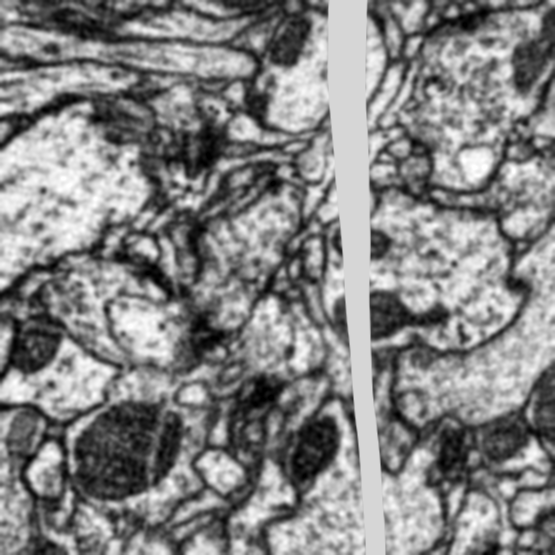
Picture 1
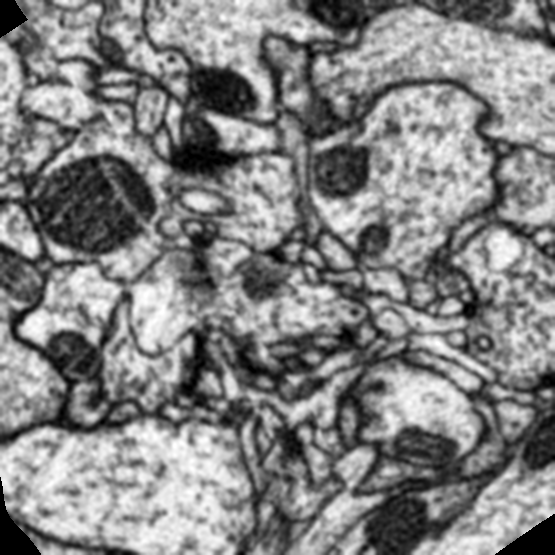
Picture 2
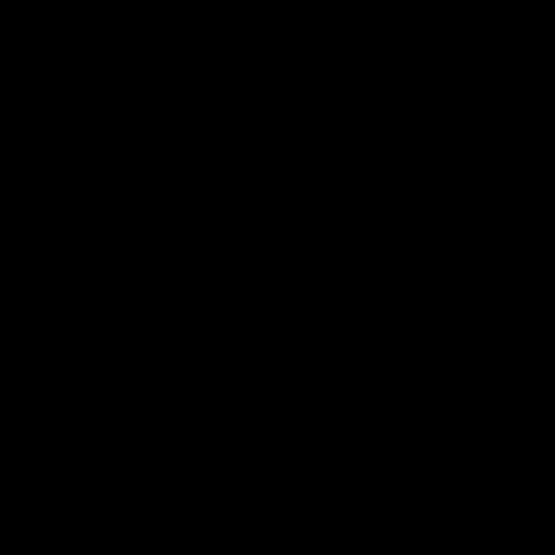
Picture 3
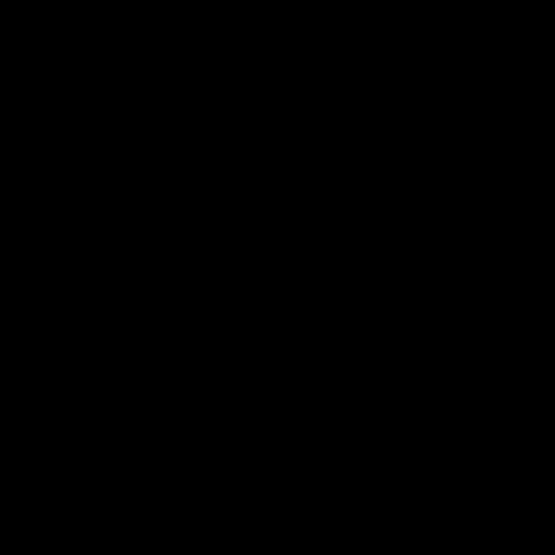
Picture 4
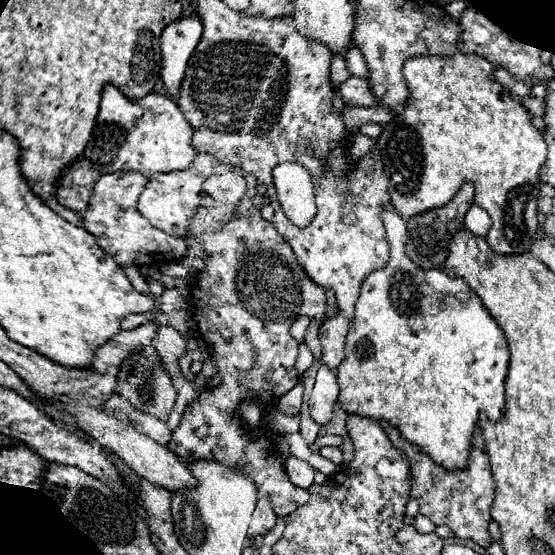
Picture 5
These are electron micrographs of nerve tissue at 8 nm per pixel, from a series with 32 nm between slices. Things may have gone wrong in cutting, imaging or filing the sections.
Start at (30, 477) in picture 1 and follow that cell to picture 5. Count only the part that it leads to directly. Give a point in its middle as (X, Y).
(177, 42)

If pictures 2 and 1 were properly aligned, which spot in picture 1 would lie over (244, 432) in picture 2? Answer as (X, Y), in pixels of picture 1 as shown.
(168, 185)

